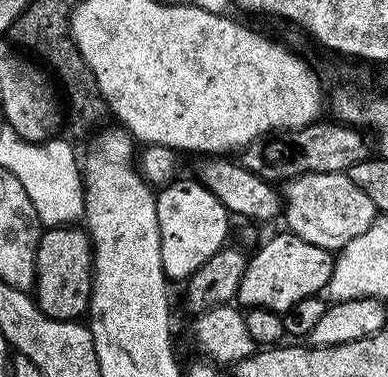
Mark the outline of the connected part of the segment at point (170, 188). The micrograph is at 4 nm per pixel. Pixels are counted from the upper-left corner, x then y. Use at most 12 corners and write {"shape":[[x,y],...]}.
{"shape":[[198,179],[158,189],[168,281],[186,281],[233,223]]}

